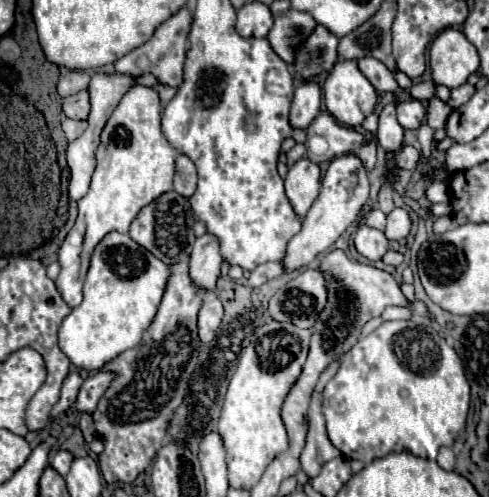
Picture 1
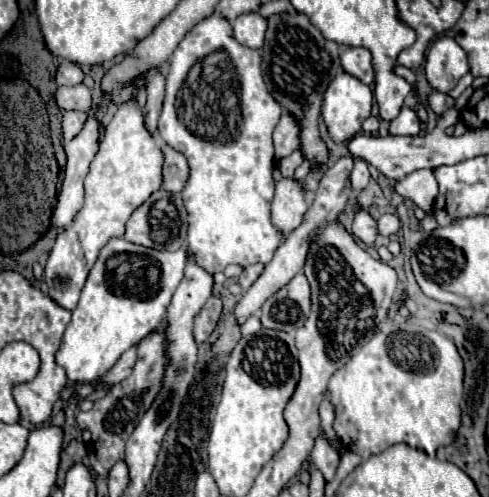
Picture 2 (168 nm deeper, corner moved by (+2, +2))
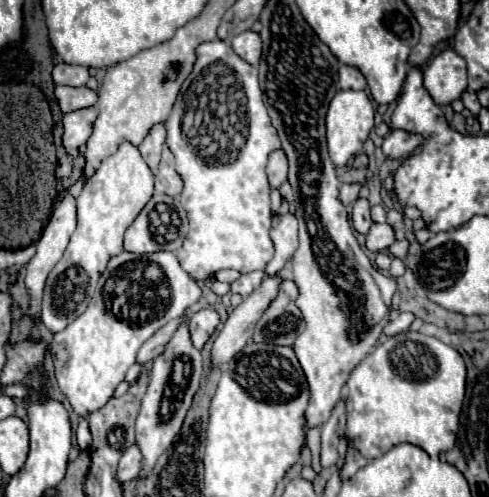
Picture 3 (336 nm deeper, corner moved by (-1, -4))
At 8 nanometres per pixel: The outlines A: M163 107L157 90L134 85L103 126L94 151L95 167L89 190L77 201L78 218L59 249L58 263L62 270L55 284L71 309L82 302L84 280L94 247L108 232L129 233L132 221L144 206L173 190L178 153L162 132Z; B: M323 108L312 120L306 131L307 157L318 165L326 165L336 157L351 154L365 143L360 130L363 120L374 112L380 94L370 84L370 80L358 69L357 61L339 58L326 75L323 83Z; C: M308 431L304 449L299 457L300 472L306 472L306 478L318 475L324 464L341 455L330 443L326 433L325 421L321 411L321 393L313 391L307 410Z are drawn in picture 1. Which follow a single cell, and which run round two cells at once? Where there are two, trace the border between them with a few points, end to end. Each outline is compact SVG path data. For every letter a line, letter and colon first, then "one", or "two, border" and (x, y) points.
A: one
B: two, border (323, 108), (326, 108), (342, 123), (359, 129)
C: one

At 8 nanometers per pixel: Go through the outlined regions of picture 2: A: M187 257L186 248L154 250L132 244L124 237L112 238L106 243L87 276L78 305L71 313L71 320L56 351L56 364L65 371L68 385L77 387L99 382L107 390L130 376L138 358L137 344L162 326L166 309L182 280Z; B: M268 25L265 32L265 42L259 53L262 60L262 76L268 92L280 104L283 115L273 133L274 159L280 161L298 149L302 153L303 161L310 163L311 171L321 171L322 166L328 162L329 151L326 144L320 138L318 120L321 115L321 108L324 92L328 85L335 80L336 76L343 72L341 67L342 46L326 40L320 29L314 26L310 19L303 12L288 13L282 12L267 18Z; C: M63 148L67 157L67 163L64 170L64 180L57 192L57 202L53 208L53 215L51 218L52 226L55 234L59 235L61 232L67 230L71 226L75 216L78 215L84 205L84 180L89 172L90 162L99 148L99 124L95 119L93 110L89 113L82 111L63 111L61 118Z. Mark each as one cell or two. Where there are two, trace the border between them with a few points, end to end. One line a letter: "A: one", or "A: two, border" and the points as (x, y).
A: two, border (136, 345), (132, 345), (97, 381)
B: two, border (283, 114), (287, 113), (299, 129), (299, 148)
C: two, border (89, 113), (81, 130), (75, 136), (65, 139), (63, 133)

